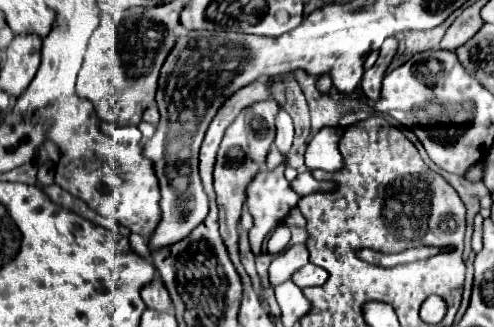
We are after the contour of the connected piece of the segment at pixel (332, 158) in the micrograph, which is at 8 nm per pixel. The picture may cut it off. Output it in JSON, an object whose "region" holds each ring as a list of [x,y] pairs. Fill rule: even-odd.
{"region":[[[332,130],[332,132],[328,132],[328,136],[316,134],[312,138],[312,142],[306,148],[306,166],[310,170],[322,168],[326,172],[332,172],[332,170],[342,168],[342,156],[340,156],[338,142],[336,142],[340,136],[339,134],[336,134],[336,136],[334,136],[334,130]]]}

